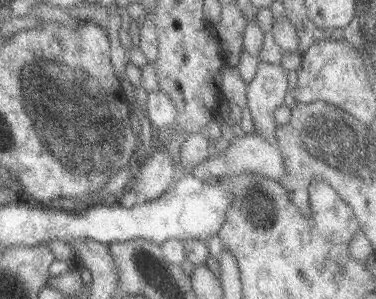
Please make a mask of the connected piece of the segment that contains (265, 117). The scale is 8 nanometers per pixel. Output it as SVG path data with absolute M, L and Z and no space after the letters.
M258 64L254 76L247 82L246 107L252 117L253 133L264 141L274 141L276 128L272 112L282 105L286 96L288 70L276 64Z

